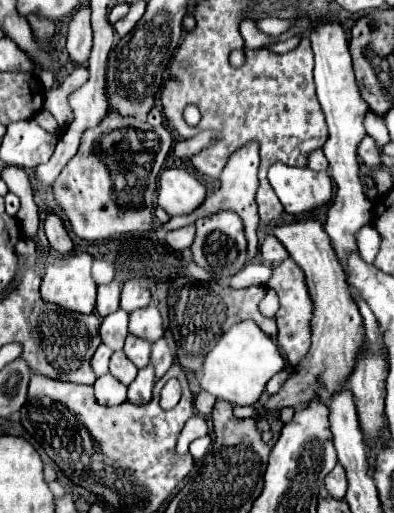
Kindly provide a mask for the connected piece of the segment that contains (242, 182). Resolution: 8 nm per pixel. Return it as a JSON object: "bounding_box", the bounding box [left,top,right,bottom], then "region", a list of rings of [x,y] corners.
{"bounding_box":[196,141,260,259],"region":[[[250,141],[250,143],[242,145],[242,147],[238,147],[230,155],[230,159],[228,159],[228,163],[226,163],[226,167],[224,167],[224,171],[220,175],[220,179],[222,179],[220,191],[214,191],[196,209],[198,211],[198,217],[210,217],[210,215],[220,213],[220,211],[234,211],[234,213],[238,213],[240,219],[242,219],[242,223],[244,223],[244,229],[246,229],[248,257],[250,259],[254,259],[256,253],[258,253],[258,237],[256,237],[256,229],[258,229],[258,207],[256,207],[256,201],[254,201],[256,189],[258,189],[258,165],[260,165],[260,157],[258,157],[258,143],[256,141],[254,143]]]}

